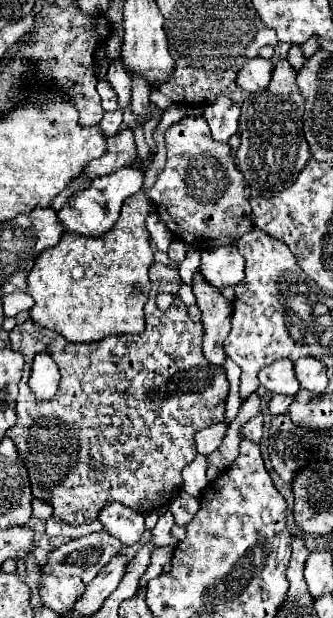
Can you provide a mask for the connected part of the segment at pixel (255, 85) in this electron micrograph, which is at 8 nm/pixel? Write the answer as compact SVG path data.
M261 57L249 59L237 73L235 83L245 89L245 91L265 91L269 87L271 81L271 73L273 73L273 63Z

